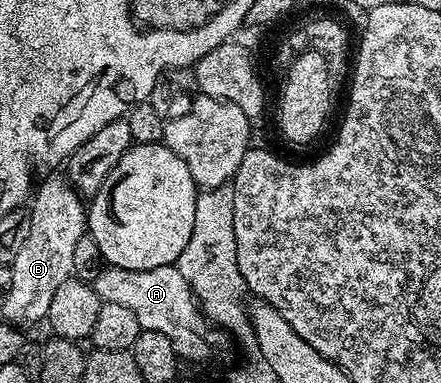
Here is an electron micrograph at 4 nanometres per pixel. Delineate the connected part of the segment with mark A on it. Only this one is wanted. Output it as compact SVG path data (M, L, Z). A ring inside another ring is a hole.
M177 265L148 268L147 270L129 270L106 266L92 283L94 291L102 303L121 304L136 315L136 320L144 330L161 332L172 340L179 359L190 362L210 362L213 358L222 358L232 346L232 338L221 326L214 325L198 308L198 302L190 290L188 280L180 276Z

